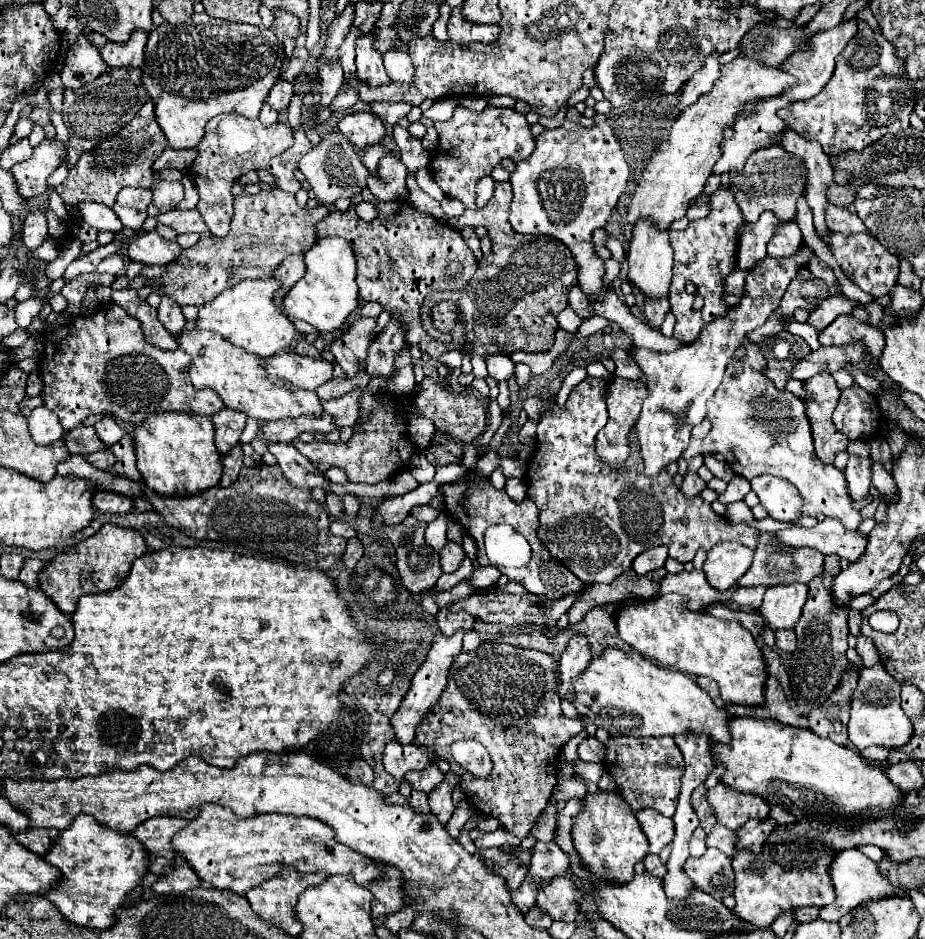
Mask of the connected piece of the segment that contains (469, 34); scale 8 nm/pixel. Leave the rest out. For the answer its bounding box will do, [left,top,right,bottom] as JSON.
[448,6,500,46]

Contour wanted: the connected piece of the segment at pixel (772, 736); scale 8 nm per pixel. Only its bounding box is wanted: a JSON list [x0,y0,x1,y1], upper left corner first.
[710,716,902,816]

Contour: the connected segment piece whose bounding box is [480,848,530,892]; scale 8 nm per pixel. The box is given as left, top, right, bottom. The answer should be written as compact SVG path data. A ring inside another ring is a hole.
M488 848L488 850L480 850L480 856L494 860L492 870L506 880L506 888L510 888L510 892L518 890L528 874L528 866L530 866L528 850L504 854L500 848Z

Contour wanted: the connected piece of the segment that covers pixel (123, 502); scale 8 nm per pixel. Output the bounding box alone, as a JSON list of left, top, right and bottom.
[92,490,134,514]

